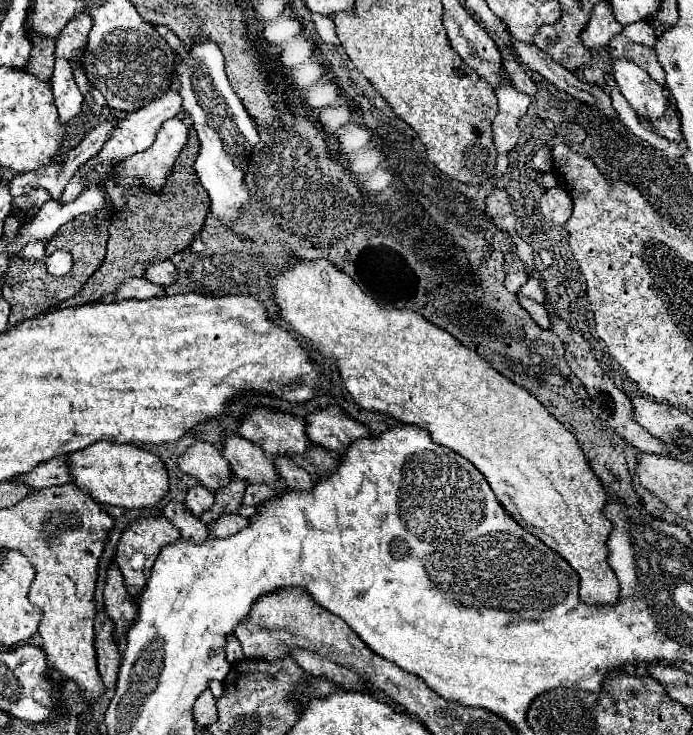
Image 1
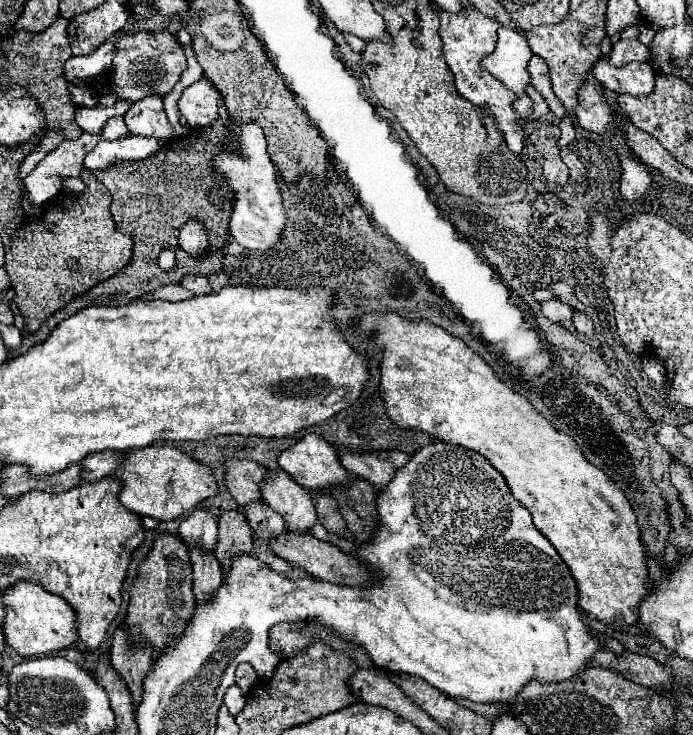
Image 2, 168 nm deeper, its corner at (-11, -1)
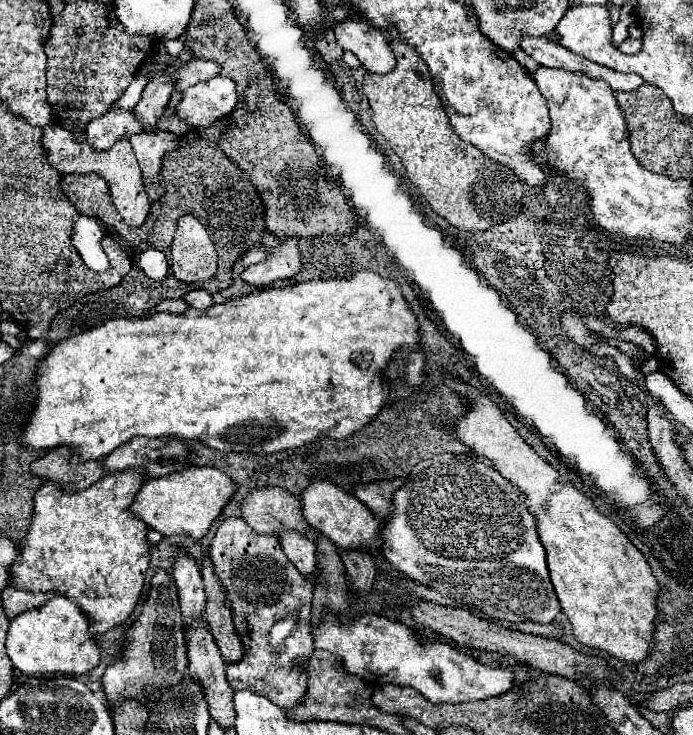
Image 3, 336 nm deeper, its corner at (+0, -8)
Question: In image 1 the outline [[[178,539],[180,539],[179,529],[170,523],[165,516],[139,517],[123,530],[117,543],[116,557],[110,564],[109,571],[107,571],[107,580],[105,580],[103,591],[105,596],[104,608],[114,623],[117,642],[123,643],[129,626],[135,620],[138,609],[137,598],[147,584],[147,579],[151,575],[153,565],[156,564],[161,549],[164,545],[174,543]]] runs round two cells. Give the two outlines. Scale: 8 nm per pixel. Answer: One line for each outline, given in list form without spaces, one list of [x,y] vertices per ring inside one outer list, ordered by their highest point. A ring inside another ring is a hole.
[[[165,516],[139,517],[136,521],[132,521],[128,527],[125,527],[117,543],[115,560],[123,572],[130,596],[138,598],[140,591],[147,584],[147,579],[151,575],[161,549],[164,545],[174,543],[178,539],[180,539],[179,529]]]
[[[115,559],[108,569],[103,591],[104,608],[114,623],[116,641],[123,643],[125,634],[137,615],[138,600],[136,597],[130,596],[123,572]]]

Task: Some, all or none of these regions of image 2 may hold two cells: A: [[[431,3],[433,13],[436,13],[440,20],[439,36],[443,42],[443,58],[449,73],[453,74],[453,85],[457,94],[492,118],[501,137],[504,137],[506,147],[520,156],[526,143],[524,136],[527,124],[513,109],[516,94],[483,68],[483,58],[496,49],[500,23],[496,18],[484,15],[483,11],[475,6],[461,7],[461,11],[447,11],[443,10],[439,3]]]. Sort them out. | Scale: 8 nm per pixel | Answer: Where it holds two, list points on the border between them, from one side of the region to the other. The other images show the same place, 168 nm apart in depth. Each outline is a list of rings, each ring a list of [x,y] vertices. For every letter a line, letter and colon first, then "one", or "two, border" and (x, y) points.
A: one

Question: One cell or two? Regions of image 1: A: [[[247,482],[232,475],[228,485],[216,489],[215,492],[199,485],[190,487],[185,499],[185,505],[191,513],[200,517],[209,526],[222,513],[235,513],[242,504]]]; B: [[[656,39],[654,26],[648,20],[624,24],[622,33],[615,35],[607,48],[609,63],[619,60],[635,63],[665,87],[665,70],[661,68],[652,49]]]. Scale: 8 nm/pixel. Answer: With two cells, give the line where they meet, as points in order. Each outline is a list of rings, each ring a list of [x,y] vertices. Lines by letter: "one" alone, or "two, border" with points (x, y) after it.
A: two, border (214, 492), (213, 504), (199, 516)
B: two, border (621, 34), (635, 42), (647, 44), (651, 48)

